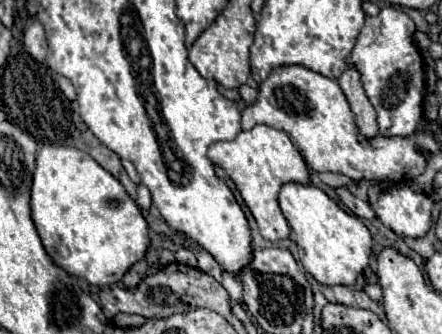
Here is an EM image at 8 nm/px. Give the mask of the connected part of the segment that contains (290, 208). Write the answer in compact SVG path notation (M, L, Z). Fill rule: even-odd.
M284 184L280 190L280 208L290 228L296 234L300 262L316 282L324 286L350 286L370 262L372 236L370 230L356 218L344 212L320 188L308 184Z

